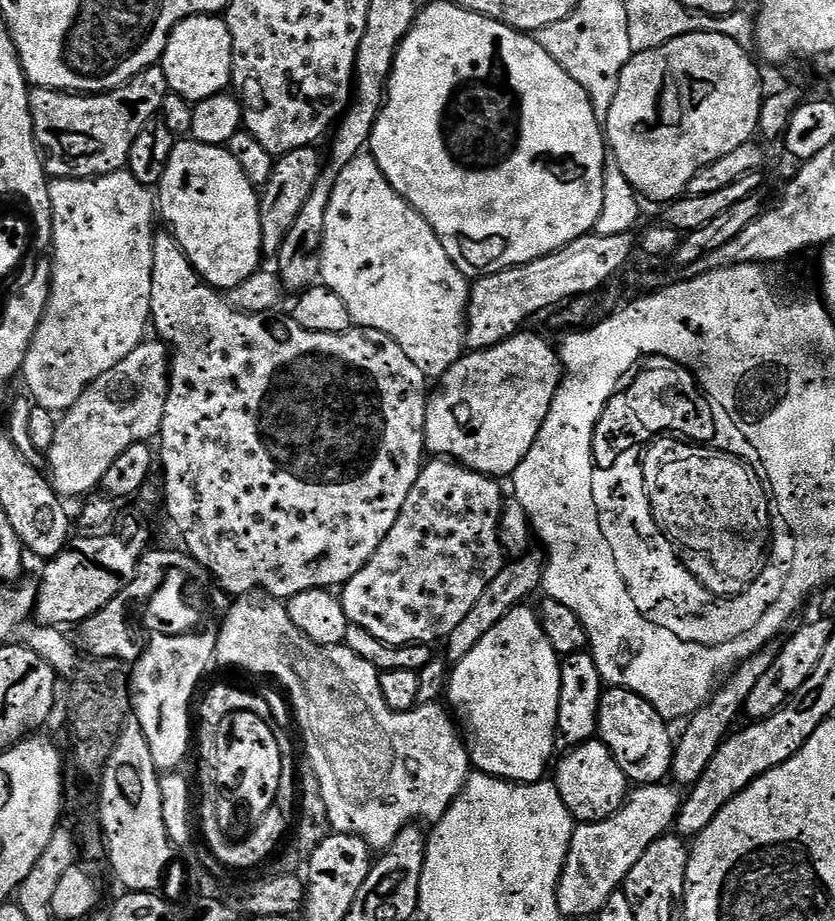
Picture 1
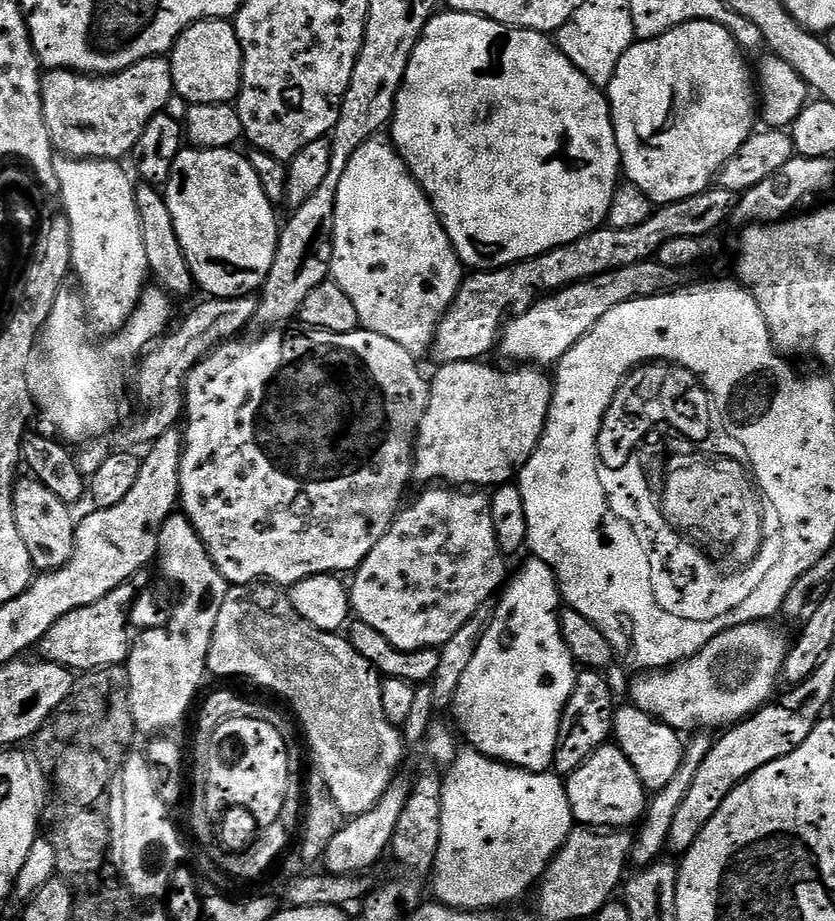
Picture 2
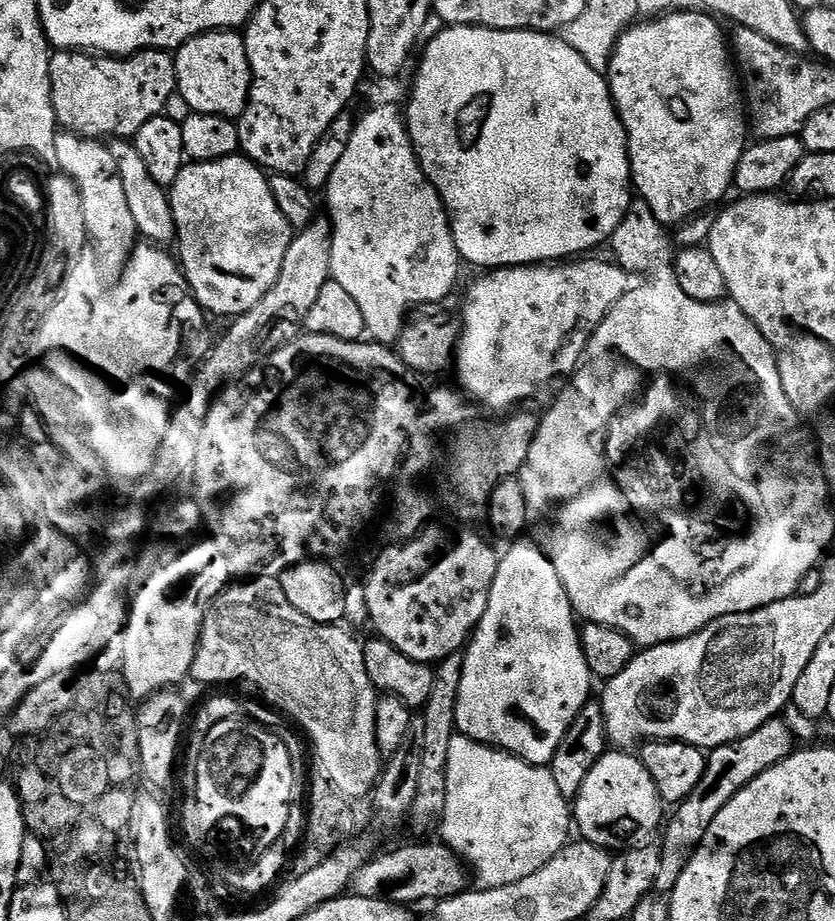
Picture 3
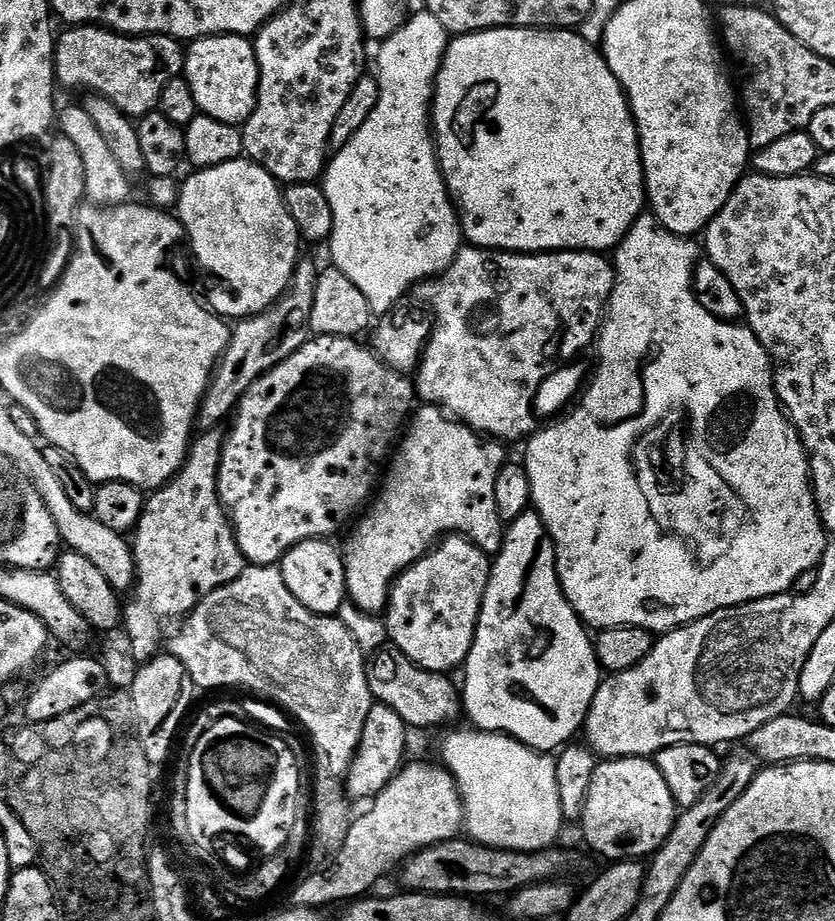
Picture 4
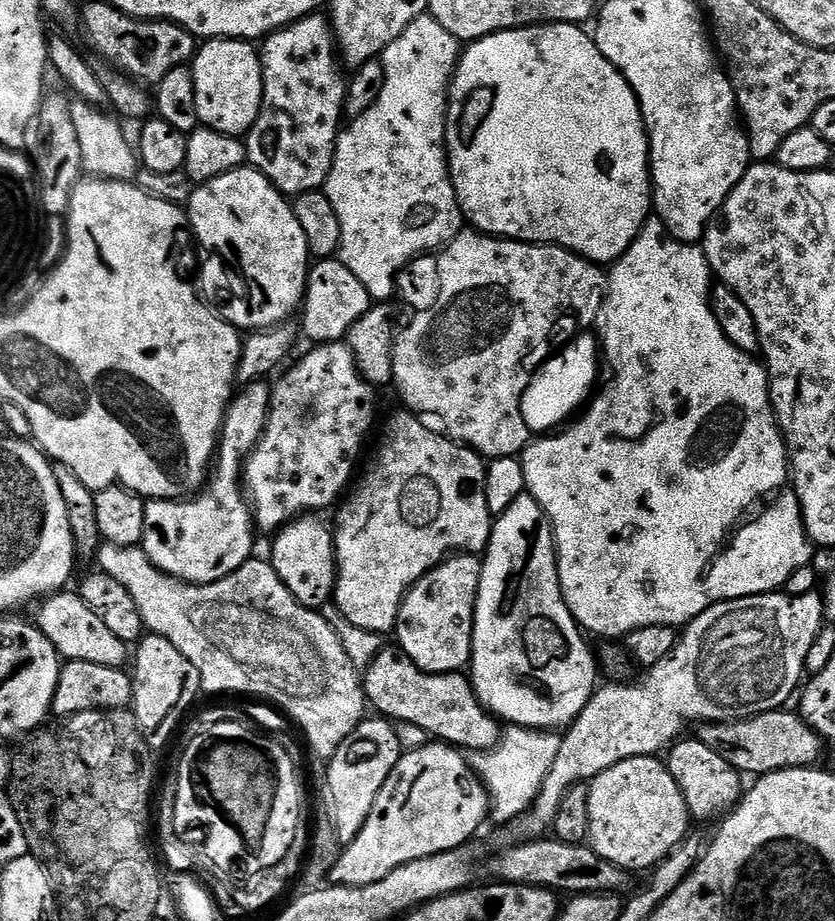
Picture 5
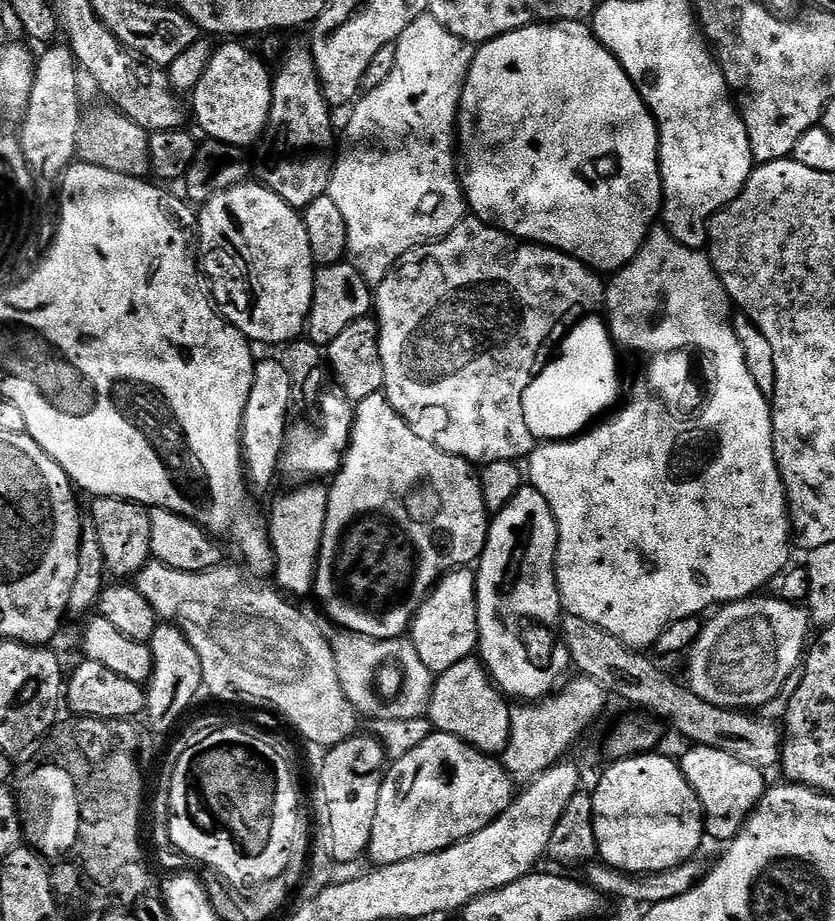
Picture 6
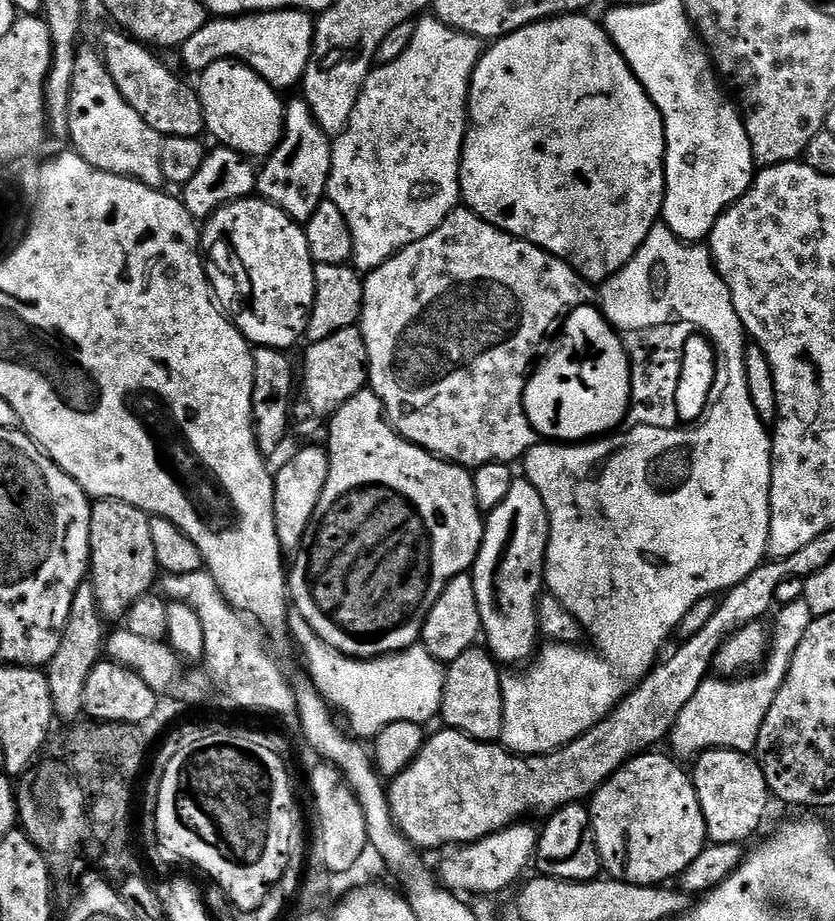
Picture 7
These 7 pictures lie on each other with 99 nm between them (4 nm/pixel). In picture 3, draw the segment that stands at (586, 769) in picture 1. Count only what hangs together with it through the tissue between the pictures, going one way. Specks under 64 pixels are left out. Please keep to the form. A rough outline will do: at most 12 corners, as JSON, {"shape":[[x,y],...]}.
{"shape":[[605,751],[574,801],[587,843],[639,848],[660,820],[639,755]]}

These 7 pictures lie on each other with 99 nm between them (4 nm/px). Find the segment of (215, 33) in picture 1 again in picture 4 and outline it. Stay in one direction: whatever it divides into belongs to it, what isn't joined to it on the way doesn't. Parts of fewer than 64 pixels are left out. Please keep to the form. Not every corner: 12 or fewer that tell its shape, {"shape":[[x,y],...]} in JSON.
{"shape":[[247,36],[187,45],[182,76],[197,109],[237,126],[260,71]]}

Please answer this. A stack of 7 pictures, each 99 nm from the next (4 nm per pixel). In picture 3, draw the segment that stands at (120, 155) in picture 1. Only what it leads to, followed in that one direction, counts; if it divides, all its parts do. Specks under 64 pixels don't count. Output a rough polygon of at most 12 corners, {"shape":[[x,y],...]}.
{"shape":[[168,50],[51,53],[56,123],[132,138],[178,92]]}

